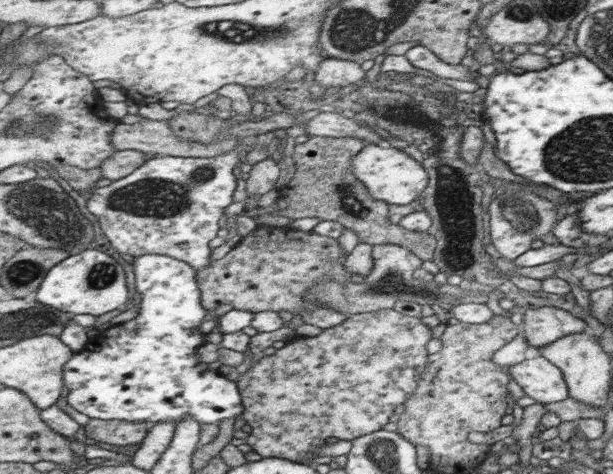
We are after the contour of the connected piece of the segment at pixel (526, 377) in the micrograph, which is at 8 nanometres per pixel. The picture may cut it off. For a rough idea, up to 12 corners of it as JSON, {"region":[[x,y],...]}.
{"region":[[542,356],[508,367],[522,395],[569,397],[562,372]]}

